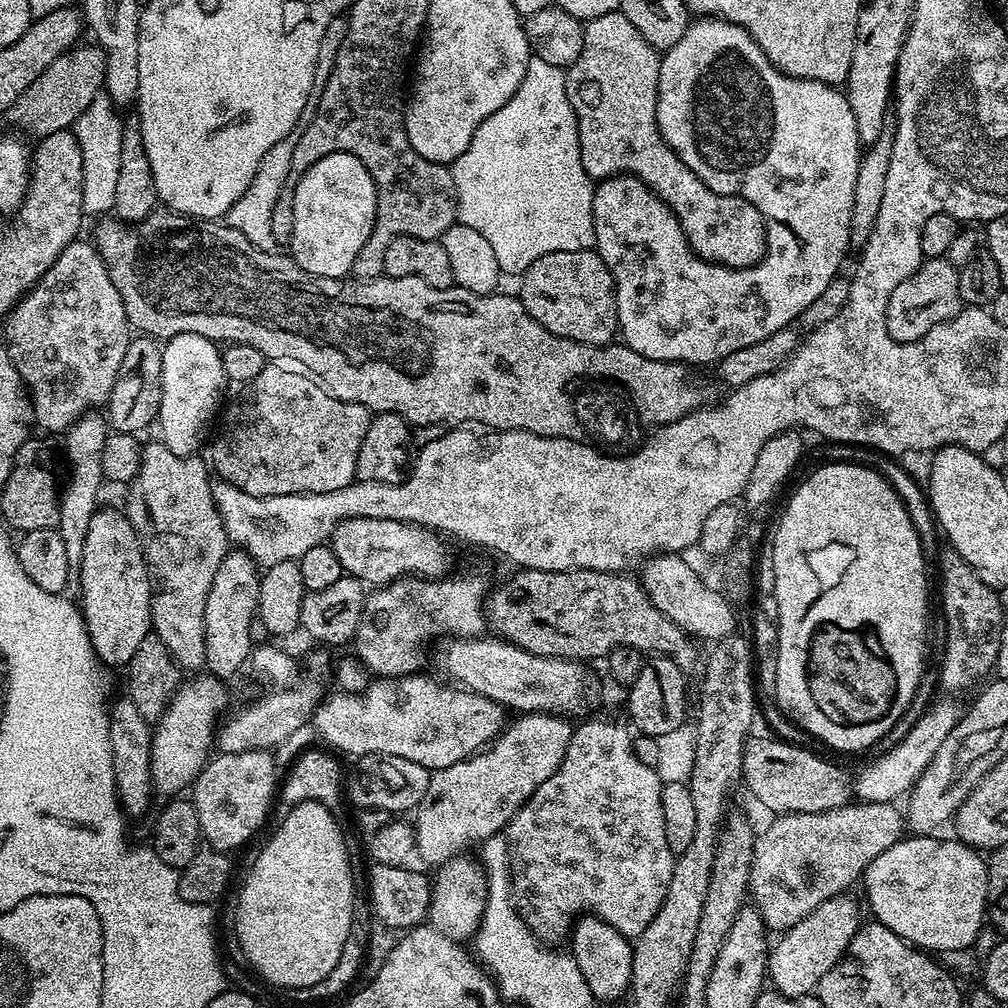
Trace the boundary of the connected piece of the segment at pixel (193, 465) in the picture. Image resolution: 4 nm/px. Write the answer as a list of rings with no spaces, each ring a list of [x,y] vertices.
[[[162,442],[156,444],[143,445],[140,454],[140,472],[132,479],[131,484],[127,485],[128,492],[128,508],[126,507],[126,515],[130,523],[136,527],[136,534],[140,537],[141,545],[144,549],[144,558],[148,562],[151,575],[154,577],[154,587],[152,589],[152,626],[151,631],[166,646],[166,650],[172,656],[172,663],[177,669],[188,671],[188,674],[196,674],[205,667],[204,659],[206,658],[206,598],[210,594],[210,586],[214,582],[214,574],[218,574],[218,566],[222,566],[222,558],[230,550],[230,541],[224,523],[220,517],[220,511],[216,509],[214,502],[214,494],[212,493],[213,477],[210,475],[210,468],[207,463],[200,461],[199,455],[195,456],[179,456],[174,454]]]

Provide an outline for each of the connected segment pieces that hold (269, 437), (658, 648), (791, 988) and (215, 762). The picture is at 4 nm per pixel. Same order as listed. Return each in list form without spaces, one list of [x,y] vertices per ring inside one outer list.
[[[280,362],[265,363],[262,374],[243,385],[239,392],[240,397],[229,408],[227,405],[223,409],[220,429],[218,424],[210,440],[210,464],[223,483],[238,486],[238,490],[251,496],[266,497],[293,496],[307,492],[326,494],[330,490],[342,490],[342,486],[356,480],[358,446],[362,446],[362,438],[366,438],[370,419],[367,408],[334,398],[311,375],[293,370]]]
[[[526,568],[513,573],[501,588],[491,589],[486,600],[486,620],[499,639],[518,645],[522,651],[589,662],[607,657],[616,648],[630,646],[642,654],[668,656],[686,674],[701,667],[693,637],[650,602],[639,579],[585,568],[569,572]]]
[[[841,894],[822,902],[818,910],[806,914],[771,945],[767,962],[767,979],[775,991],[790,998],[811,996],[826,978],[826,974],[847,952],[854,934],[860,929],[860,908],[851,900],[851,895]]]
[[[271,751],[216,754],[209,759],[190,788],[192,805],[198,810],[200,835],[207,847],[232,854],[267,822],[278,796],[276,771],[278,765]]]

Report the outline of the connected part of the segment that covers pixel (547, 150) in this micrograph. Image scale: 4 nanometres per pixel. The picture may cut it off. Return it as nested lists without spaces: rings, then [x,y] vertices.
[[[535,58],[529,59],[526,66],[526,78],[522,78],[522,86],[514,90],[514,98],[502,106],[502,110],[494,110],[478,130],[474,130],[474,138],[470,146],[460,155],[450,166],[454,186],[456,187],[456,215],[459,223],[478,230],[490,246],[494,246],[494,255],[498,257],[498,266],[501,273],[516,272],[522,274],[534,261],[542,258],[551,252],[565,252],[566,250],[582,250],[583,248],[595,249],[596,235],[594,234],[594,222],[592,221],[592,193],[594,191],[594,181],[586,174],[582,166],[582,154],[580,153],[580,143],[578,142],[578,122],[574,110],[570,106],[570,98],[566,94],[566,72],[558,66],[550,66],[550,62],[542,62]]]

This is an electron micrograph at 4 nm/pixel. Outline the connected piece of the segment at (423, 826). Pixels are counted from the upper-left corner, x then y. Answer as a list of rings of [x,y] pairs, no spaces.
[[[530,712],[515,717],[516,721],[509,723],[504,731],[492,741],[491,745],[467,760],[458,762],[454,766],[435,769],[428,780],[428,789],[416,808],[416,851],[431,866],[439,866],[455,856],[467,853],[468,847],[479,845],[494,835],[503,833],[514,814],[558,770],[564,760],[566,750],[570,746],[570,738],[574,731],[571,719],[560,714],[550,712]]]

